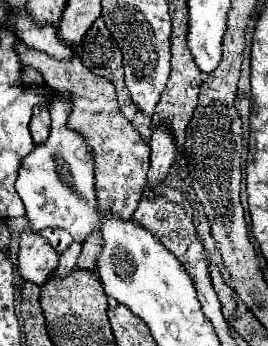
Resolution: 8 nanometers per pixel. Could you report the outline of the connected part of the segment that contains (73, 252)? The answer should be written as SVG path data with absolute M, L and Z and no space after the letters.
M72 242L68 246L68 250L60 254L60 264L56 268L58 276L66 276L66 274L70 274L76 268L76 260L80 256L80 250L82 250L82 242Z

